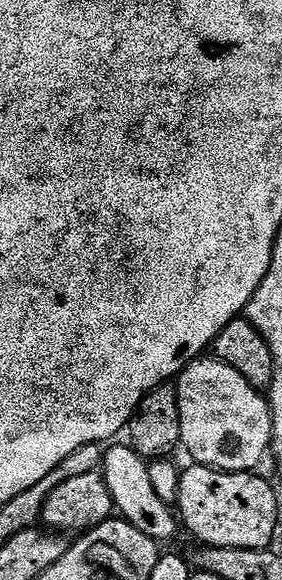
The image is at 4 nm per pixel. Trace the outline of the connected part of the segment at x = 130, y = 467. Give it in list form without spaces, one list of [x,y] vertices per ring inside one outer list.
[[[116,441],[105,450],[102,474],[106,481],[106,489],[110,489],[112,505],[119,518],[134,525],[134,529],[146,533],[146,537],[156,540],[157,544],[164,545],[167,539],[175,537],[178,519],[173,508],[164,503],[162,497],[158,497],[158,493],[154,493],[148,464],[149,460],[140,456],[127,442]]]

